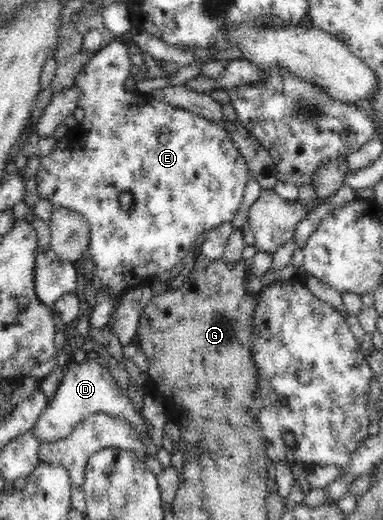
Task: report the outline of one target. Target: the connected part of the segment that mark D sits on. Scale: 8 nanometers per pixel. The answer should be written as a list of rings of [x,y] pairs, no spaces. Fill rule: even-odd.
[[[98,355],[96,361],[90,361],[87,356],[82,363],[70,358],[64,369],[64,376],[55,394],[48,398],[48,402],[37,418],[35,426],[31,428],[37,435],[39,442],[59,440],[67,436],[80,420],[95,413],[105,413],[116,420],[122,421],[123,425],[128,425],[135,429],[138,436],[149,438],[149,422],[143,413],[131,402],[127,395],[127,390],[123,389],[115,378],[109,373],[107,366]]]

